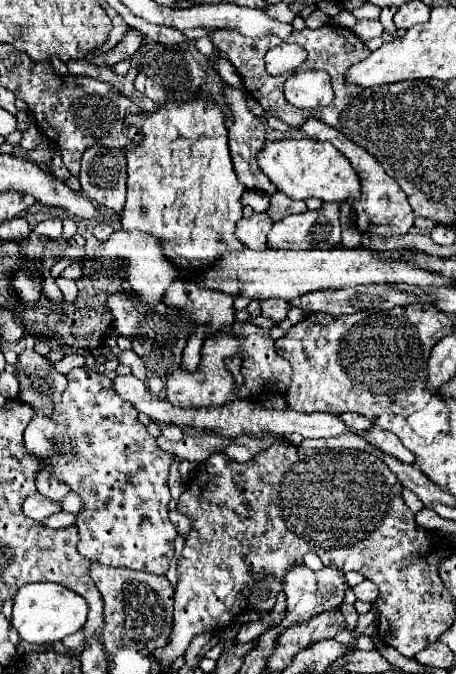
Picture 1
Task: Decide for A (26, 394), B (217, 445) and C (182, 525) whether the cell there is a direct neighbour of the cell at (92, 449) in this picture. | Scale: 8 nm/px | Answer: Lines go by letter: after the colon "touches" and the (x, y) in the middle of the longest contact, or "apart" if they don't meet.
A: touches (56, 402)
B: touches (163, 449)
C: touches (172, 522)

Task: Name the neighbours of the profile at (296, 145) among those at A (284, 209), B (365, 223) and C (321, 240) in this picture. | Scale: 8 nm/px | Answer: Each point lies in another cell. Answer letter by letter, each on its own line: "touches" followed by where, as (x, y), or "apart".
A: touches (290, 197)
B: touches (346, 159)
C: touches (331, 201)

